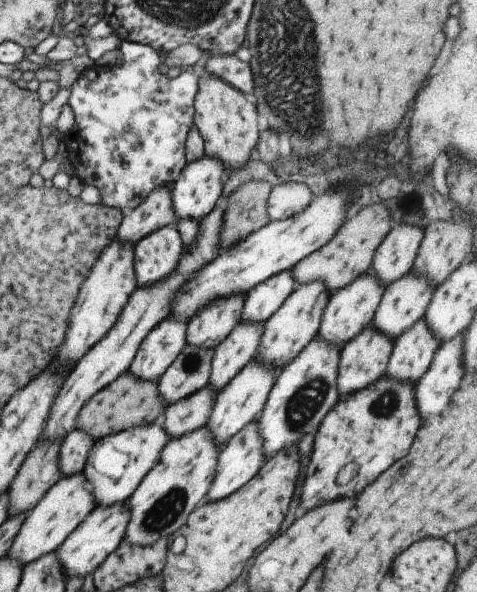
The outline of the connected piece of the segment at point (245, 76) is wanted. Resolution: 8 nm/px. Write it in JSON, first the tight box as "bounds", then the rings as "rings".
{"bounds":[203,54,253,95],"rings":[[[234,54],[212,56],[203,73],[212,74],[244,95],[253,93],[253,75],[249,62],[240,61]]]}

